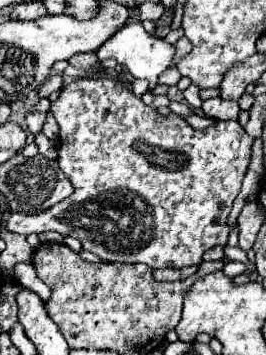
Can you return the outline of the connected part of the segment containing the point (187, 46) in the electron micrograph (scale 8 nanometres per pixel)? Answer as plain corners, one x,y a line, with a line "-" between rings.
182,37
182,39
176,43
176,57
174,57
174,61
172,61
170,67
176,67
176,63
178,63
182,57
186,57
190,51
192,51
190,39
188,39
188,37

